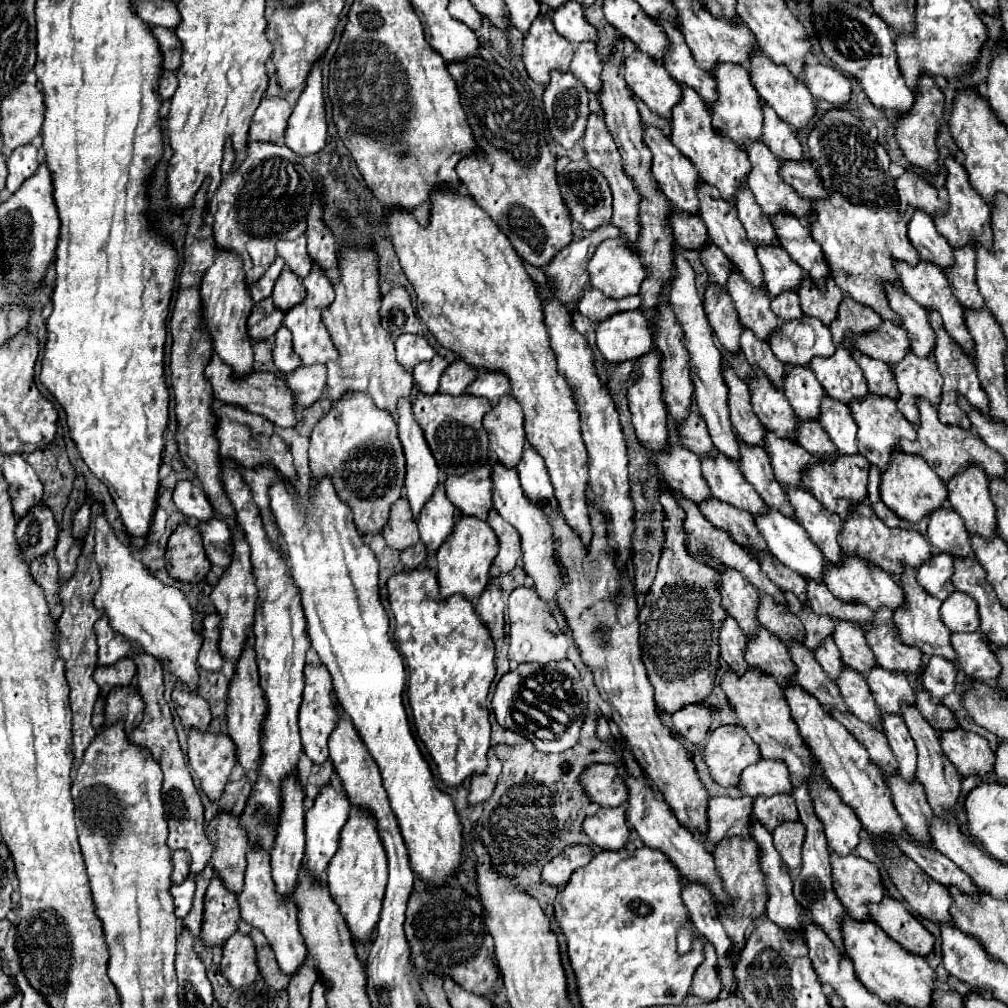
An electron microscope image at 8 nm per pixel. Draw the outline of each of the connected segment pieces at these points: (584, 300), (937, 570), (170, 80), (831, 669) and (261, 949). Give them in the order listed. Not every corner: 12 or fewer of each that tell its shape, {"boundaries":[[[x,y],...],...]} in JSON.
{"boundaries":[[[585,289],[577,311],[597,323],[641,305],[637,295],[611,299]],[[931,555],[917,571],[917,583],[933,597],[953,593],[953,557]],[[163,71],[157,93],[169,101],[177,91],[177,77],[173,71]],[[825,637],[815,649],[815,659],[837,679],[841,671],[841,655],[835,641]],[[261,931],[249,937],[257,949],[257,965],[263,981],[277,991],[289,977],[281,975],[273,949]]]}

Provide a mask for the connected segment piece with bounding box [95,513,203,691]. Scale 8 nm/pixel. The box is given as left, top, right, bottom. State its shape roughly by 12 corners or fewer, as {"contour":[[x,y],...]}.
{"contour":[[95,515],[109,625],[195,691],[203,637],[155,579]]}

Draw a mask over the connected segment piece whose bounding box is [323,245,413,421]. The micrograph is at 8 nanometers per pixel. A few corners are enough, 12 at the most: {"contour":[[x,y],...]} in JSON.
{"contour":[[345,245],[323,321],[327,397],[367,393],[397,421],[413,377],[379,321],[377,255]]}

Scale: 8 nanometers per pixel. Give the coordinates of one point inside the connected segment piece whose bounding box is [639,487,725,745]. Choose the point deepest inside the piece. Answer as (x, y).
(683, 604)

